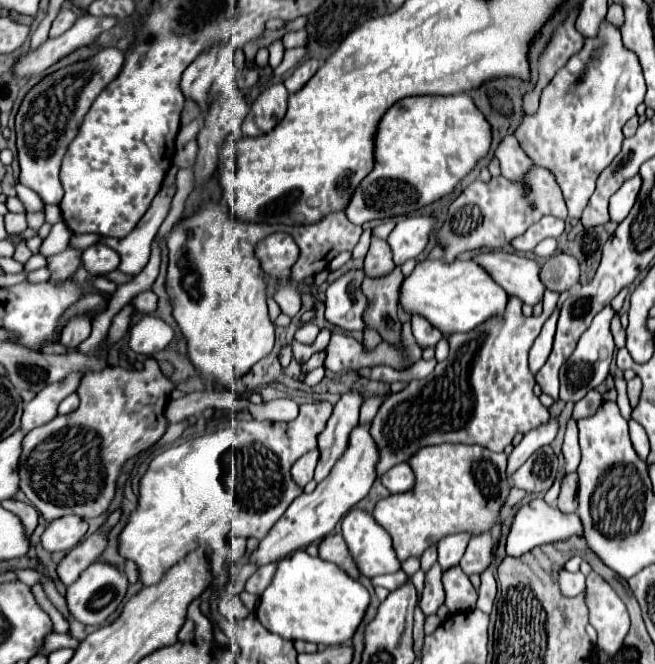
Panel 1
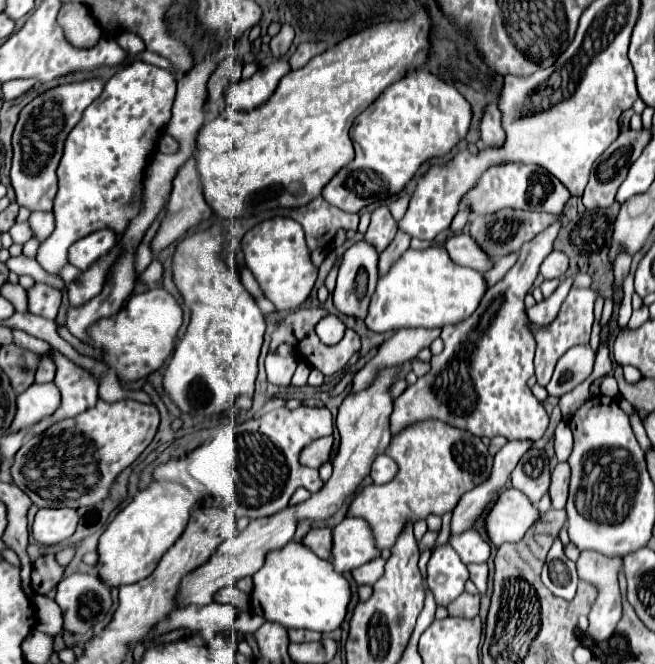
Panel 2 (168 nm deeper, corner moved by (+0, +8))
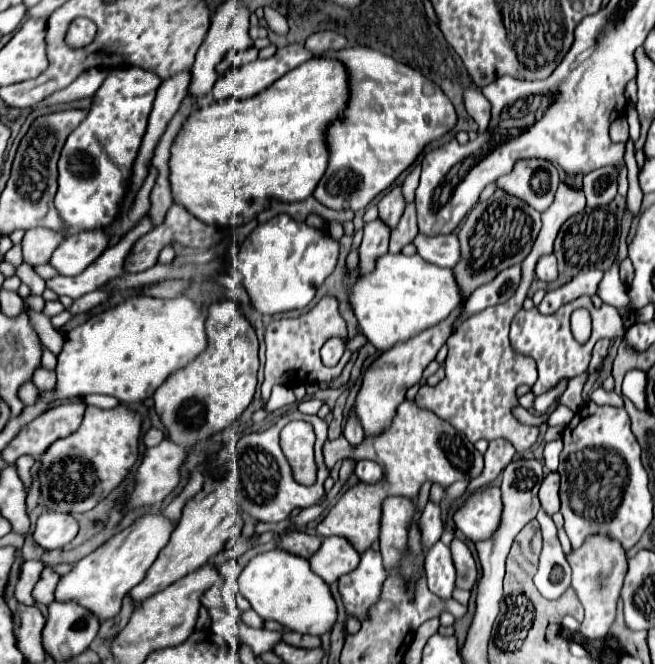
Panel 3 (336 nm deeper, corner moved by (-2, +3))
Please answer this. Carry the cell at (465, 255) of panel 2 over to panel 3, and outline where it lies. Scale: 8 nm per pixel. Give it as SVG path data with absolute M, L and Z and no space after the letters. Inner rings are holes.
M418 234L414 238L414 244L418 248L418 254L436 266L454 268L454 264L458 264L458 260L460 260L460 248L458 248L456 234L434 236L434 238Z

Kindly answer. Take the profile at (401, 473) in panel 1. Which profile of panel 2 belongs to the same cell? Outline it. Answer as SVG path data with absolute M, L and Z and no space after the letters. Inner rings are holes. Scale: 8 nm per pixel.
M378 455L378 459L374 459L374 463L372 463L370 477L372 477L374 485L384 485L394 479L396 471L398 471L398 465L388 455Z

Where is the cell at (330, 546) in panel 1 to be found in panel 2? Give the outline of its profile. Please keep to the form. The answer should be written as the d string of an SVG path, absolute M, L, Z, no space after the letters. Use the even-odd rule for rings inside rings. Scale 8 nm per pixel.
M318 527L310 529L302 543L312 549L320 559L330 559L330 549L332 549L332 531L328 527Z

